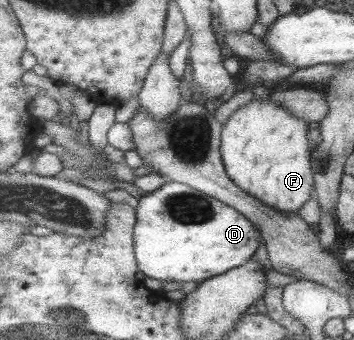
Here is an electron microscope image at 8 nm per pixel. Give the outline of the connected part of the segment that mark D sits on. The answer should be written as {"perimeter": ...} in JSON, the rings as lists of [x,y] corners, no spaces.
{"perimeter":[[[169,180],[162,188],[146,193],[140,199],[137,207],[139,223],[135,231],[137,257],[141,271],[155,280],[181,282],[188,285],[197,285],[210,278],[220,276],[238,267],[244,266],[256,256],[260,248],[261,228],[254,224],[245,213],[233,205],[226,204],[214,196],[184,184]]]}

